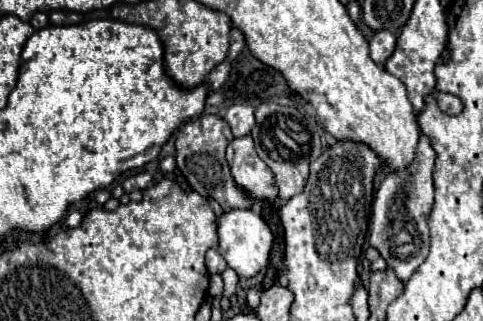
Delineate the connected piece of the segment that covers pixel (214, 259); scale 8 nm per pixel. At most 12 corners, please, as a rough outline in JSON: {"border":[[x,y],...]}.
{"border":[[209,250],[205,256],[207,270],[211,274],[227,268],[217,250]]}

